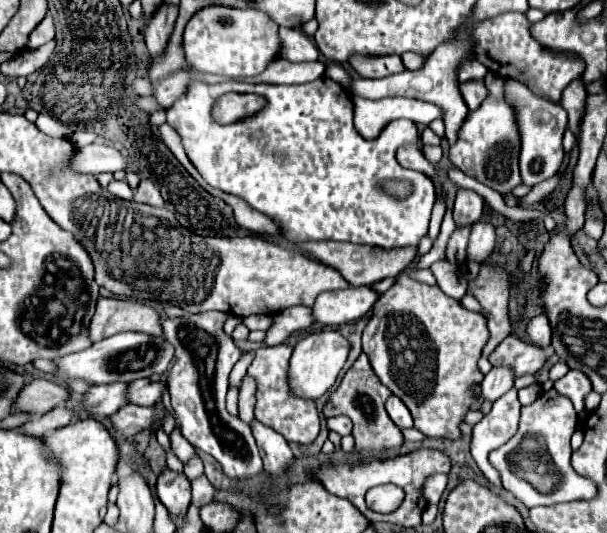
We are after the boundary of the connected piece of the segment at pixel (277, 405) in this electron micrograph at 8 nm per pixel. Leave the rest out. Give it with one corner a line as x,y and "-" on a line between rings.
276,345
276,347
260,347
254,351
254,361
248,367
248,377
256,381
256,419
266,427
280,433
288,443
310,445
320,433
320,415
314,399
296,397
290,393
288,379
288,361
292,355
292,347

